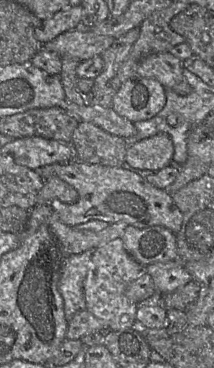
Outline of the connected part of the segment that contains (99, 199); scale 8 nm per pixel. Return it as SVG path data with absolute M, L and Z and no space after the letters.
M79 160L54 163L39 170L41 176L57 176L78 192L74 203L63 203L53 199L51 207L63 223L75 226L89 220L102 220L109 224L124 221L131 226L146 228L163 226L177 233L182 225L183 214L173 201L172 196L151 185L146 178L122 167L110 167L101 164L88 164Z

